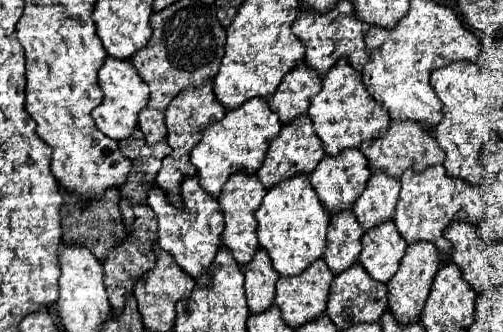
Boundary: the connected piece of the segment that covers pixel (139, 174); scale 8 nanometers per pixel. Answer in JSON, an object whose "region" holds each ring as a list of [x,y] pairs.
{"region":[[[135,130],[135,134],[127,140],[119,142],[119,148],[123,152],[125,158],[129,158],[133,162],[131,174],[125,182],[125,186],[121,188],[121,214],[123,214],[123,224],[127,226],[127,230],[133,226],[133,202],[145,202],[149,188],[155,184],[155,176],[161,168],[161,160],[165,156],[169,156],[171,148],[167,146],[165,140],[161,140],[161,144],[157,146],[147,146],[143,140],[143,134],[139,130]]]}

